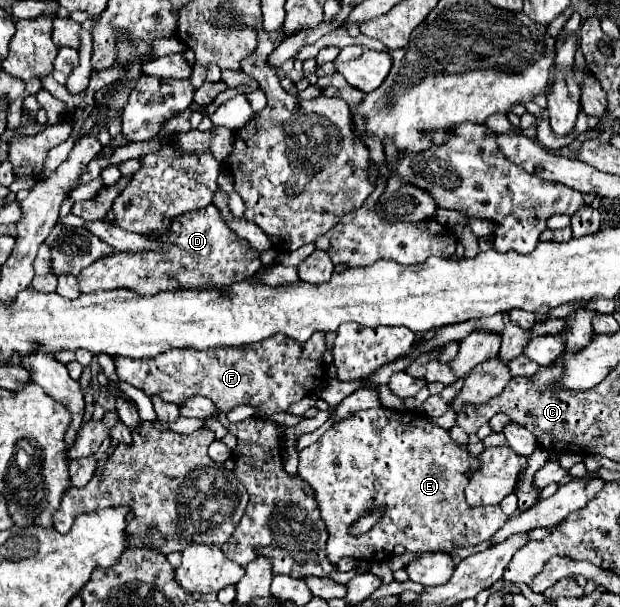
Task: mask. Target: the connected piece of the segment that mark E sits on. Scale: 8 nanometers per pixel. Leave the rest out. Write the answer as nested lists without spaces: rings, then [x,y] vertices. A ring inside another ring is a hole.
[[[380,407],[380,409],[356,411],[354,415],[342,419],[342,421],[336,423],[332,429],[328,429],[316,443],[312,443],[310,447],[302,449],[302,451],[300,451],[300,463],[298,463],[298,475],[300,475],[302,479],[306,479],[306,481],[314,487],[316,501],[318,501],[318,507],[320,507],[320,511],[322,511],[322,519],[324,519],[324,523],[326,523],[326,527],[328,527],[328,533],[330,533],[328,543],[326,543],[326,557],[328,557],[328,561],[330,561],[332,565],[336,565],[336,563],[338,563],[340,559],[344,559],[344,557],[350,557],[350,559],[360,561],[360,559],[366,559],[368,555],[374,555],[374,553],[376,553],[376,561],[384,561],[388,555],[392,555],[392,551],[394,551],[396,545],[402,545],[406,551],[450,551],[450,549],[454,549],[454,547],[478,545],[478,543],[490,539],[490,535],[494,535],[494,533],[508,521],[508,517],[502,513],[500,505],[470,507],[470,505],[466,503],[466,499],[464,499],[464,487],[466,487],[466,483],[468,483],[468,477],[466,477],[466,471],[468,471],[468,469],[478,469],[478,459],[476,459],[476,457],[470,457],[468,451],[466,451],[466,447],[456,445],[456,443],[450,439],[450,435],[448,435],[446,429],[436,427],[434,423],[426,421],[426,417],[424,417],[422,411],[394,411],[394,409],[384,409],[384,407]],[[378,503],[386,505],[386,515],[382,517],[382,523],[376,523],[376,525],[370,529],[370,533],[366,533],[366,535],[358,535],[358,537],[350,535],[350,533],[348,533],[350,523],[352,523],[358,515],[362,515],[362,511],[366,511],[370,505],[378,505]]]

